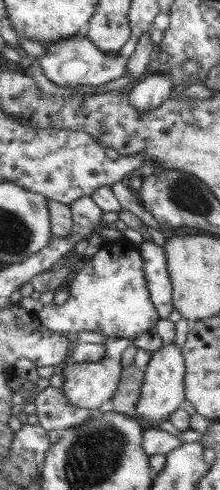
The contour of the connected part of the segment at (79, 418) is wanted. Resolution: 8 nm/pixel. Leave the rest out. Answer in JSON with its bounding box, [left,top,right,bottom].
[33,386,94,432]

